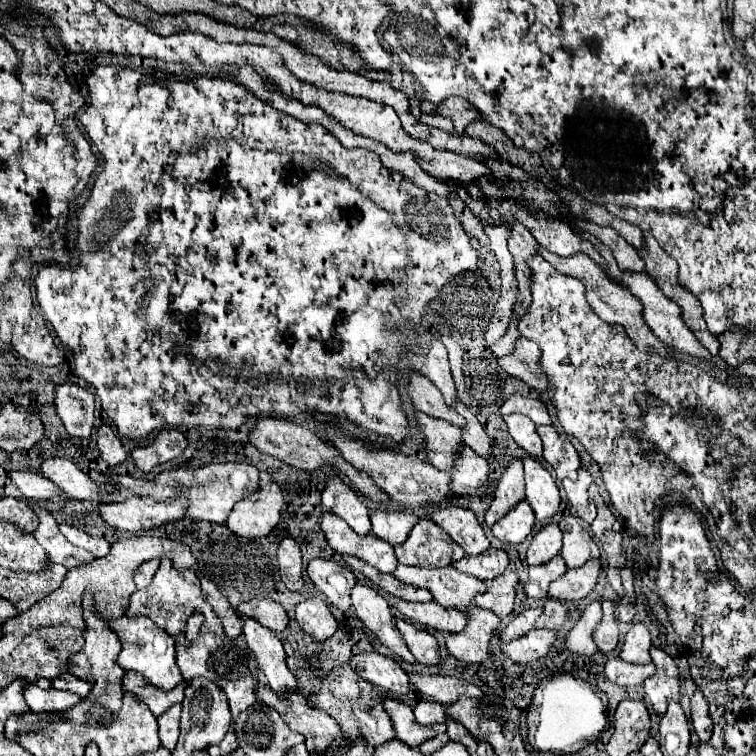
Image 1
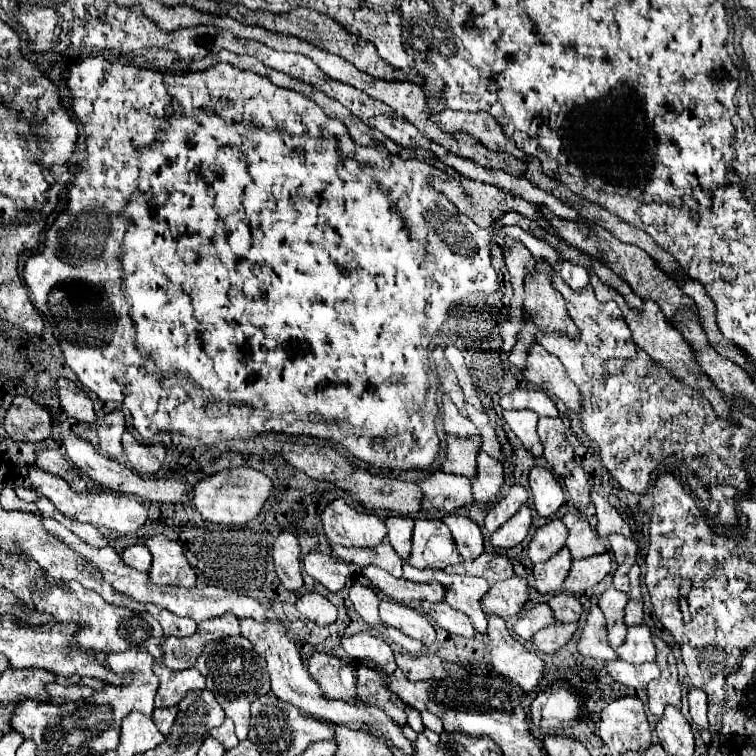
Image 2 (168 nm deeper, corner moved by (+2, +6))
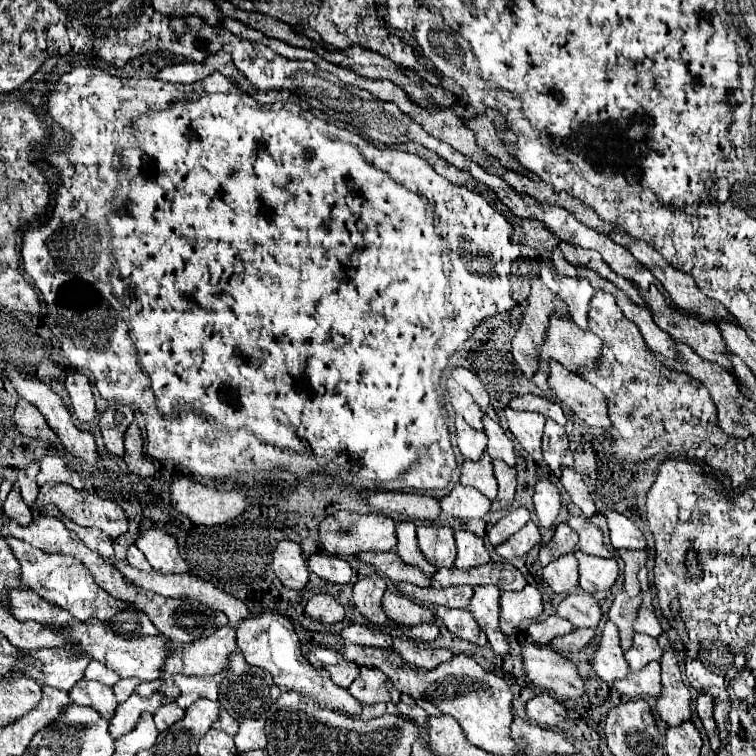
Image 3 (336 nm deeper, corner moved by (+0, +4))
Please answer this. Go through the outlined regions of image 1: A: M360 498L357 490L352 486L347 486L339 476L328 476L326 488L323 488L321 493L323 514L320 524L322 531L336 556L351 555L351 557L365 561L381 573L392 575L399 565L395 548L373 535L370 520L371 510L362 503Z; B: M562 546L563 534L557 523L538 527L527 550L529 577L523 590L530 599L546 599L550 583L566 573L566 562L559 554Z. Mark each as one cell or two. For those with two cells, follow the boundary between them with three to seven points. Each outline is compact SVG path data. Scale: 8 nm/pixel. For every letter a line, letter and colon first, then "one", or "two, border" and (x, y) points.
A: two, border (323, 512), (328, 511), (339, 516), (360, 535), (372, 534)
B: two, border (559, 554), (541, 564), (529, 566)

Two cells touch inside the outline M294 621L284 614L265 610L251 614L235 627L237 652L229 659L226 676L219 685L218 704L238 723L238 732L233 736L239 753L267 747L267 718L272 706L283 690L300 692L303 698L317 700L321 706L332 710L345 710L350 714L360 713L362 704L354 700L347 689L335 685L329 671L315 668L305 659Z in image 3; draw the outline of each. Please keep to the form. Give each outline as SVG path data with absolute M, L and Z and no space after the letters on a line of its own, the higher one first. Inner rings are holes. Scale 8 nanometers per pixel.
M270 610L251 614L235 627L237 652L243 656L246 663L268 671L282 691L300 692L303 698L317 700L321 706L332 710L345 710L350 714L360 713L363 703L354 700L347 689L335 685L329 671L312 667L305 659L305 651L300 651L303 646L298 638L294 621L284 614Z
M235 652L229 659L226 676L219 685L218 704L238 723L238 732L233 736L234 746L239 753L267 747L267 718L272 706L281 695L281 688L274 683L272 675L260 667L246 663L239 652Z

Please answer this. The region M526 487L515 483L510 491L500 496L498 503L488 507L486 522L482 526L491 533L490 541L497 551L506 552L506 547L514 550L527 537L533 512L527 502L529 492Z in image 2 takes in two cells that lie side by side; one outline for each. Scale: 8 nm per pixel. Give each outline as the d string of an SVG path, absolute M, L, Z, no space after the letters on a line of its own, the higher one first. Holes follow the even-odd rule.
M515 483L511 485L508 493L500 496L496 505L488 507L486 522L483 521L482 523L482 526L488 530L488 533L494 533L494 530L508 521L509 517L512 517L522 504L527 504L529 492L526 490L526 487L520 485L520 483Z
M522 504L516 513L509 517L508 521L501 527L494 530L490 536L490 541L497 551L506 552L506 547L514 550L516 546L522 544L527 537L533 512L527 504Z

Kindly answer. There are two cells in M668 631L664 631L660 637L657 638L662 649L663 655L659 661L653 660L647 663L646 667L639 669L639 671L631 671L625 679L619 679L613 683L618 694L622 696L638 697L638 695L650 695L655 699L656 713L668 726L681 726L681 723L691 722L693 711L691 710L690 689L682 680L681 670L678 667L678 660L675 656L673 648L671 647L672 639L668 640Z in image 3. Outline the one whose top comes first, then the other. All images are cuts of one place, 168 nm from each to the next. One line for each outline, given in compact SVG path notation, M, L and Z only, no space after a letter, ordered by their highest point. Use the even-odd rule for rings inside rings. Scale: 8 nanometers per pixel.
M664 631L657 638L663 655L659 660L661 664L662 691L655 699L656 713L668 726L681 726L681 723L691 722L690 689L682 680L678 660L671 647L672 639L668 640L668 631Z
M653 660L639 671L631 671L625 679L619 679L613 683L618 694L622 696L638 697L638 695L650 695L658 698L662 691L661 664Z

